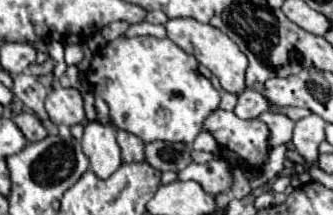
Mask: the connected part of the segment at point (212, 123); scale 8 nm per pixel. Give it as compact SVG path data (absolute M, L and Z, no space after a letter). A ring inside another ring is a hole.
M218 108L204 120L202 130L210 132L220 146L236 152L250 170L258 170L268 162L272 150L268 144L270 130L260 118L240 120L234 112Z

